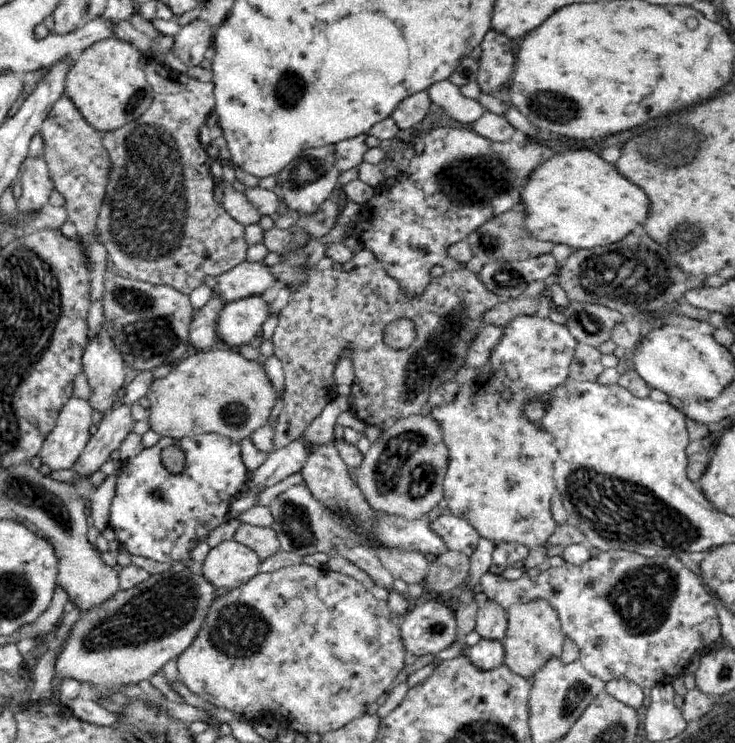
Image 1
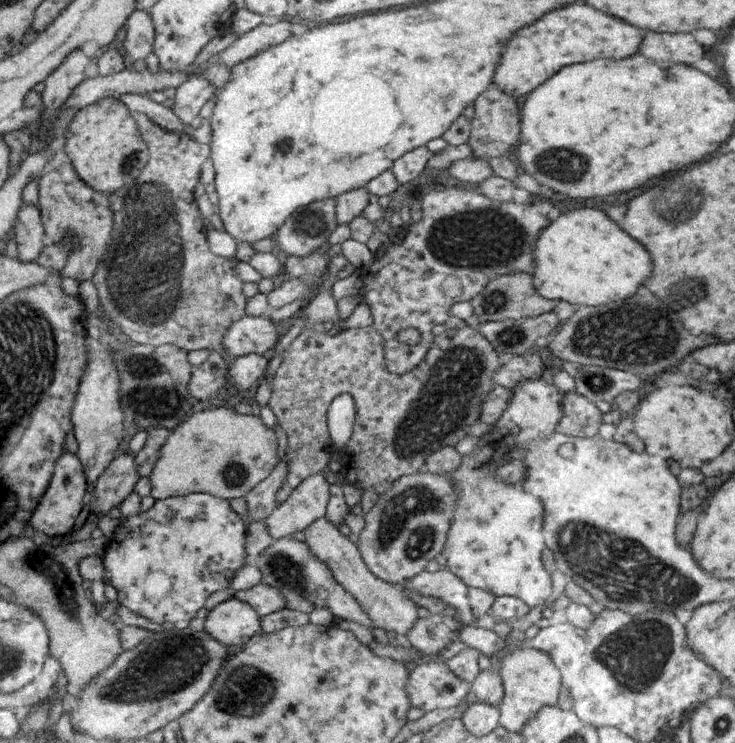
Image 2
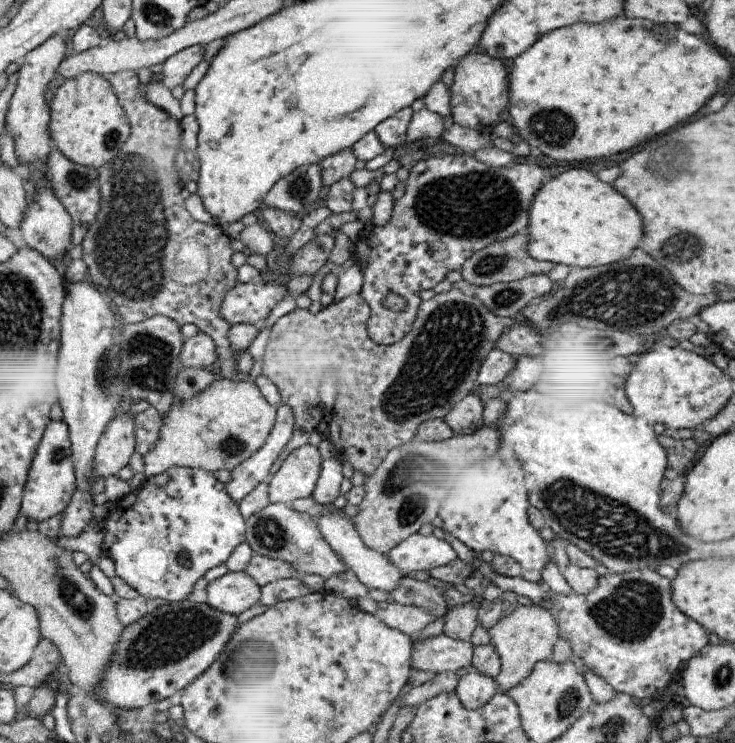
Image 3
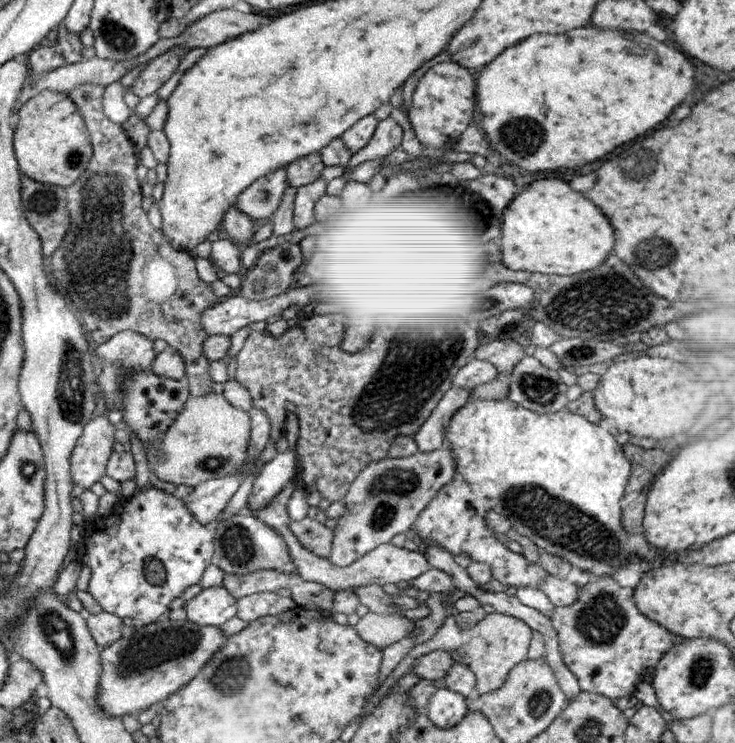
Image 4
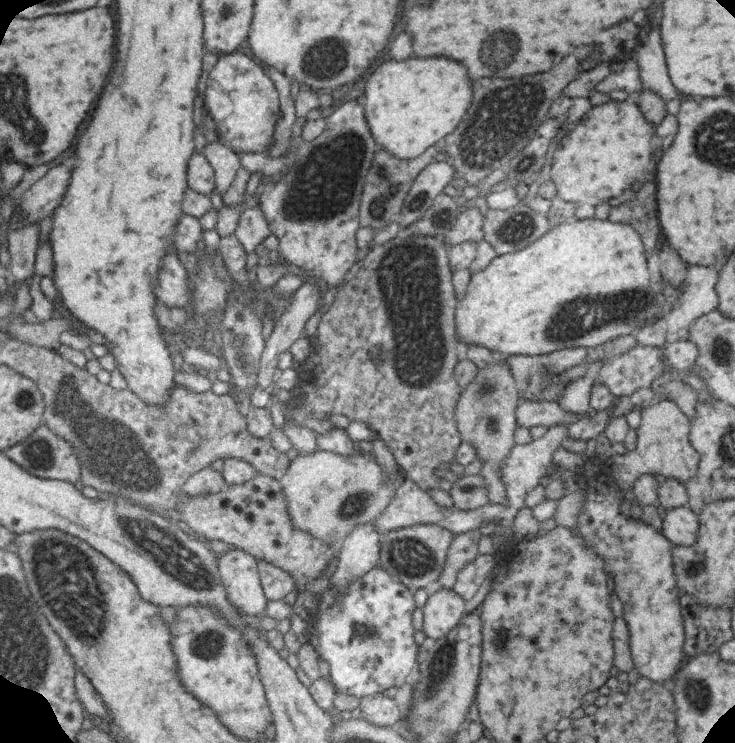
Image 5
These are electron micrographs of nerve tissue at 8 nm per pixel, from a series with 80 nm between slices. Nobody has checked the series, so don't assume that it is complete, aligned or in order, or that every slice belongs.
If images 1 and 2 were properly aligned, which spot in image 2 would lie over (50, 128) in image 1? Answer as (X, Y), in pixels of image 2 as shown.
(45, 189)

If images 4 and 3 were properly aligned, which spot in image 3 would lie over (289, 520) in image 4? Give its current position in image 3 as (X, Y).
(318, 506)

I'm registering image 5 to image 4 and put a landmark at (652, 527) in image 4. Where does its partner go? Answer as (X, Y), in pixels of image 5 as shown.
(690, 244)

